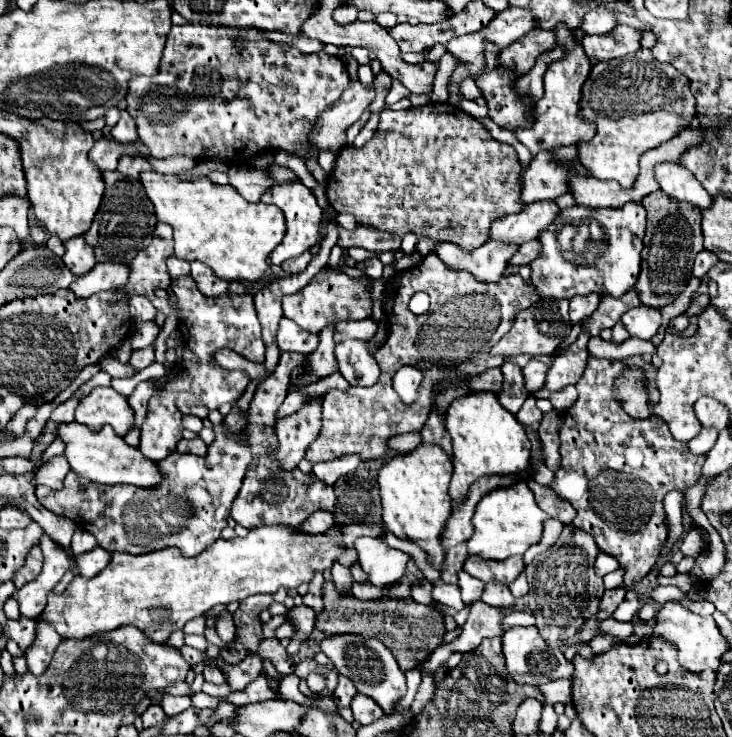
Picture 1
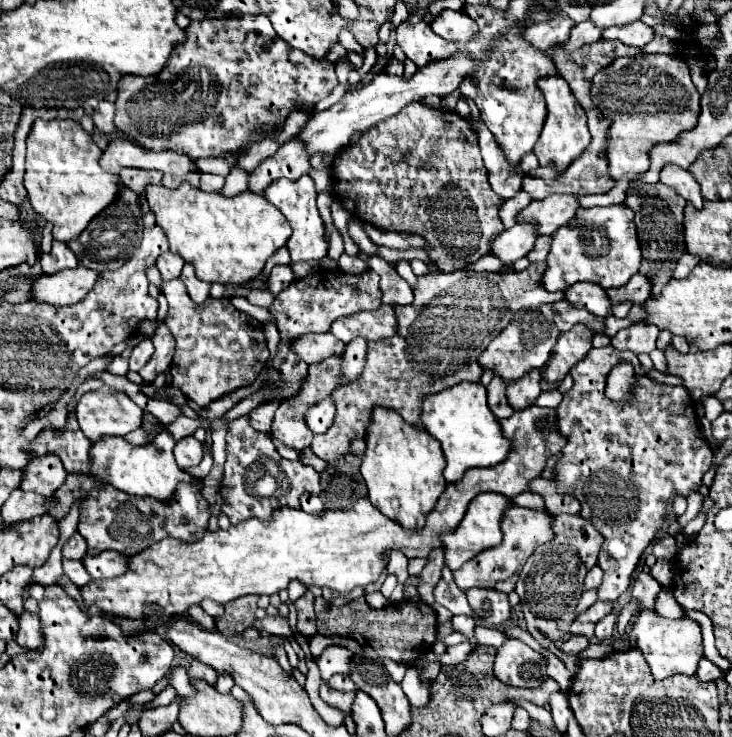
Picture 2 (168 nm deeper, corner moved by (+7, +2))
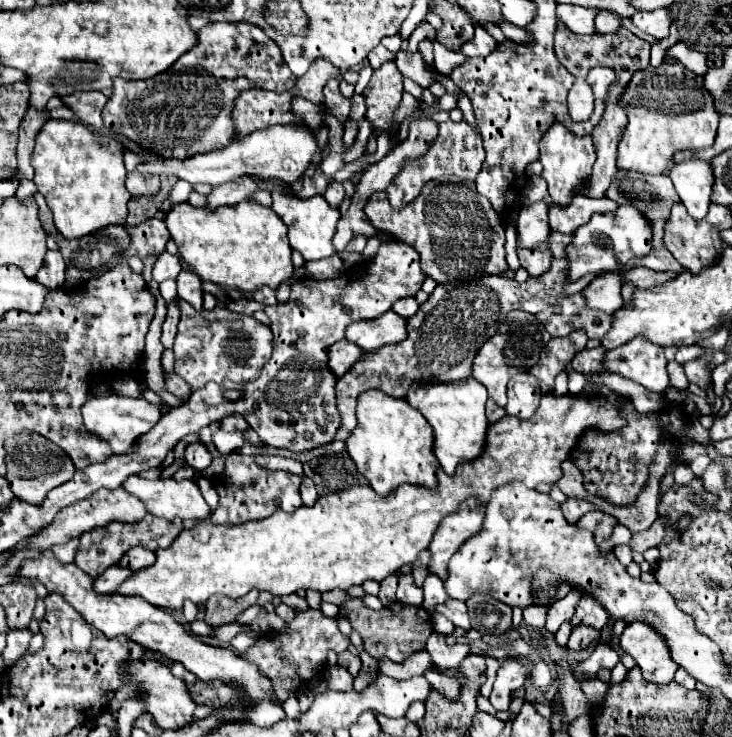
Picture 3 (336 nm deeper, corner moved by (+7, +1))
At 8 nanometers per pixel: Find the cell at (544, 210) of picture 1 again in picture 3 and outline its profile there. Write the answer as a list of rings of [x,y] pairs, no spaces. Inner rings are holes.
[[[575,195],[567,207],[559,207],[555,203],[549,205],[549,227],[559,233],[573,233],[573,229],[589,223],[593,213],[609,213],[619,205],[611,199],[589,199]]]

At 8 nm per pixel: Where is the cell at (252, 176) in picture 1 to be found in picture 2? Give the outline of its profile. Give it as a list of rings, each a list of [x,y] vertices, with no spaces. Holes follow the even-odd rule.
[[[203,174],[199,188],[203,188],[203,192],[219,192],[225,184],[223,176],[213,176],[213,174]]]

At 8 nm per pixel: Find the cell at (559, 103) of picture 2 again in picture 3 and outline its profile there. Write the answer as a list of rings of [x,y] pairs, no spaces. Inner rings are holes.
[[[555,121],[549,127],[549,133],[545,133],[545,137],[541,139],[539,161],[543,163],[543,179],[549,185],[549,195],[553,203],[567,205],[573,197],[575,187],[585,183],[585,177],[589,175],[589,169],[595,163],[595,147],[593,147],[591,135],[575,135],[565,125]]]

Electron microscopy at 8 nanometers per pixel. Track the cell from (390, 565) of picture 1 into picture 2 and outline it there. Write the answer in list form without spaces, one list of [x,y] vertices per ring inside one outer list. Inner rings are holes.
[[[389,552],[389,566],[387,566],[387,570],[389,570],[389,574],[395,574],[397,576],[397,580],[399,580],[399,586],[403,586],[405,584],[405,580],[409,578],[409,572],[407,572],[407,558],[401,554],[401,552]]]

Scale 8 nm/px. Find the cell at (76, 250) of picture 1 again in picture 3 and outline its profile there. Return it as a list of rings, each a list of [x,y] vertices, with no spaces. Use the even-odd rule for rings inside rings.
[[[47,251],[45,265],[35,275],[35,279],[51,289],[57,289],[57,287],[63,287],[63,283],[65,283],[65,269],[67,269],[67,265],[63,261],[63,255],[59,251]]]

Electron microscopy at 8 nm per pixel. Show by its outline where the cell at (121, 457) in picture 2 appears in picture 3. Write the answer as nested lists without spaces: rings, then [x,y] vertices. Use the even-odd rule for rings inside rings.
[[[131,475],[131,477],[127,477],[123,487],[125,487],[127,493],[135,495],[145,505],[145,509],[149,513],[153,513],[157,517],[163,517],[163,519],[169,519],[169,521],[173,521],[175,517],[181,517],[181,519],[205,519],[205,517],[211,515],[205,499],[201,497],[199,485],[193,479],[177,481],[173,477],[161,477],[157,481],[151,481],[151,479],[145,479],[141,475]]]

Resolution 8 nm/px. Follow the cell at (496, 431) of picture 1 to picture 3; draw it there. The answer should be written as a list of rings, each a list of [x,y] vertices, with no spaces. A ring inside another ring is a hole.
[[[473,377],[457,383],[441,383],[441,385],[411,385],[407,393],[407,403],[421,411],[421,415],[429,421],[435,433],[435,455],[447,475],[453,475],[461,461],[475,461],[483,455],[487,445],[487,427],[489,421],[485,417],[485,401],[487,389],[475,381]]]

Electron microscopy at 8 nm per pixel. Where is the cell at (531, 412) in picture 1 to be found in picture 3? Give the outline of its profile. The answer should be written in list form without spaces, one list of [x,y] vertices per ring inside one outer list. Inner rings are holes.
[[[543,395],[541,405],[531,419],[523,421],[507,415],[505,419],[491,423],[487,433],[487,449],[481,455],[481,459],[461,463],[453,477],[447,477],[443,471],[439,471],[439,489],[435,491],[413,485],[401,485],[389,497],[379,497],[369,485],[355,485],[341,493],[329,493],[325,497],[319,497],[313,507],[301,505],[291,515],[285,511],[277,511],[267,519],[247,521],[243,525],[213,525],[201,521],[193,529],[181,531],[181,535],[173,541],[169,549],[157,549],[157,561],[151,567],[133,573],[115,589],[115,593],[137,595],[155,607],[175,611],[183,607],[185,599],[191,599],[193,603],[205,603],[211,595],[225,595],[237,599],[247,595],[251,589],[269,591],[271,595],[289,595],[299,589],[317,589],[323,593],[335,587],[349,589],[353,585],[363,585],[367,579],[383,581],[385,577],[393,575],[399,567],[413,563],[417,555],[429,547],[431,535],[435,533],[439,521],[445,515],[455,513],[467,497],[479,497],[481,501],[489,501],[491,493],[497,487],[513,481],[519,481],[531,489],[535,489],[539,483],[551,485],[561,479],[559,465],[561,461],[569,459],[569,453],[577,447],[577,439],[585,429],[595,427],[599,431],[615,431],[623,425],[625,421],[617,417],[617,407],[601,397],[583,401],[573,399],[571,395]]]

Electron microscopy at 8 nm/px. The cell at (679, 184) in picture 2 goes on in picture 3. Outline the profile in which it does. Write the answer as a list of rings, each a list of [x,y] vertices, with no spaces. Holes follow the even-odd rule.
[[[683,161],[675,163],[667,175],[671,177],[681,203],[687,207],[693,219],[701,219],[707,215],[707,207],[711,203],[711,187],[713,175],[707,161]]]

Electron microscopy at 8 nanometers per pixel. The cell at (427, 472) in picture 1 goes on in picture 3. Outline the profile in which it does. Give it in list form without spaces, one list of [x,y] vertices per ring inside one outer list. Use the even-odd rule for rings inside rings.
[[[369,391],[363,393],[357,405],[357,427],[353,429],[351,437],[345,441],[347,443],[347,453],[357,465],[357,471],[369,481],[373,491],[381,497],[391,495],[399,485],[409,483],[409,485],[421,485],[425,489],[437,489],[437,471],[441,469],[435,451],[433,451],[433,429],[425,421],[421,413],[417,413],[405,399],[395,399],[389,397],[381,391]]]

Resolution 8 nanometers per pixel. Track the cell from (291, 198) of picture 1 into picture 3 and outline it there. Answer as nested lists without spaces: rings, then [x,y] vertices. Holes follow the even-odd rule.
[[[279,183],[273,187],[271,191],[273,197],[273,211],[283,219],[283,223],[289,227],[289,243],[295,251],[299,251],[303,255],[305,261],[317,261],[317,259],[325,259],[335,255],[335,249],[331,245],[331,237],[335,233],[335,225],[341,217],[339,209],[329,207],[329,203],[321,197],[309,197],[309,199],[301,199],[299,195],[295,195],[295,191],[291,189],[291,185],[287,183]]]

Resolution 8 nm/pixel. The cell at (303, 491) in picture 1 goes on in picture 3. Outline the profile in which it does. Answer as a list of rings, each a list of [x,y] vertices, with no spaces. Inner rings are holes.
[[[237,451],[227,455],[223,473],[213,477],[213,487],[219,493],[219,505],[215,513],[211,515],[213,523],[245,523],[249,519],[265,519],[273,515],[277,509],[293,513],[297,507],[301,507],[301,495],[299,487],[305,475],[293,475],[287,471],[273,471],[257,465],[255,457],[245,457]]]

